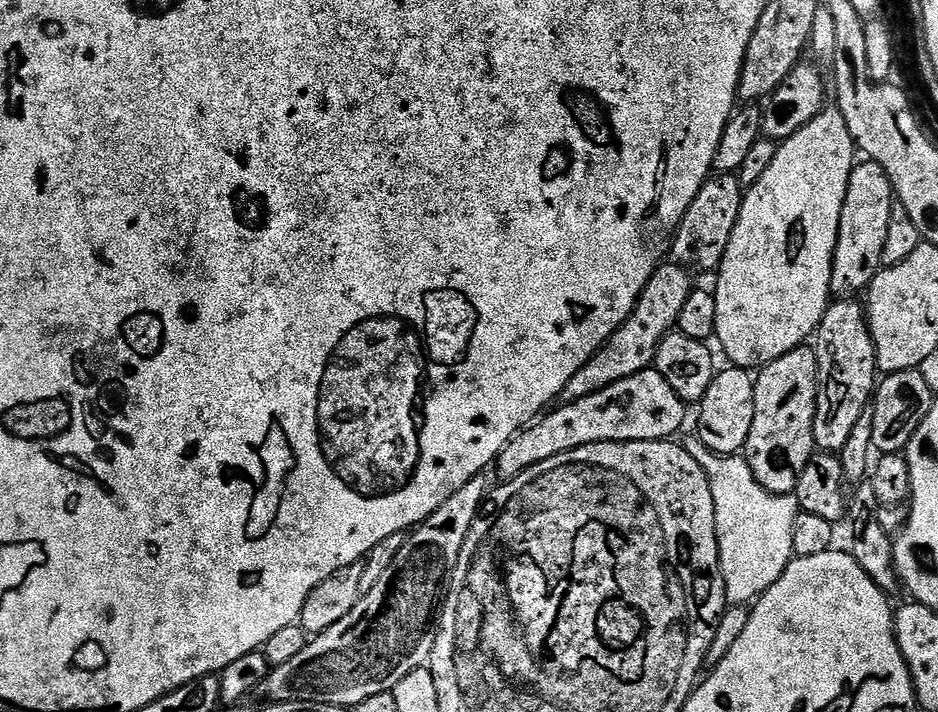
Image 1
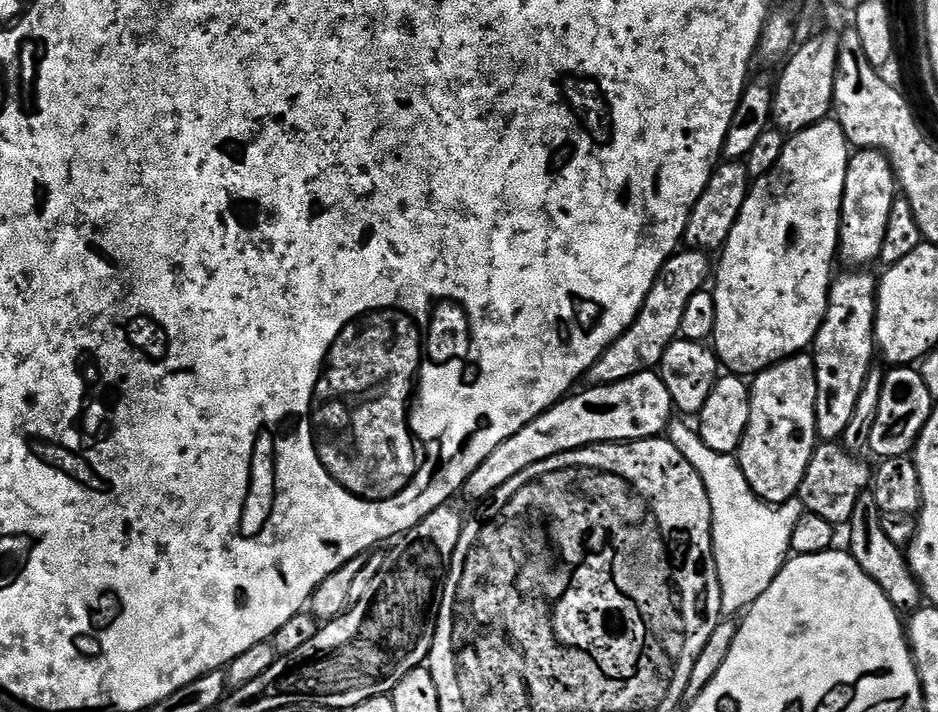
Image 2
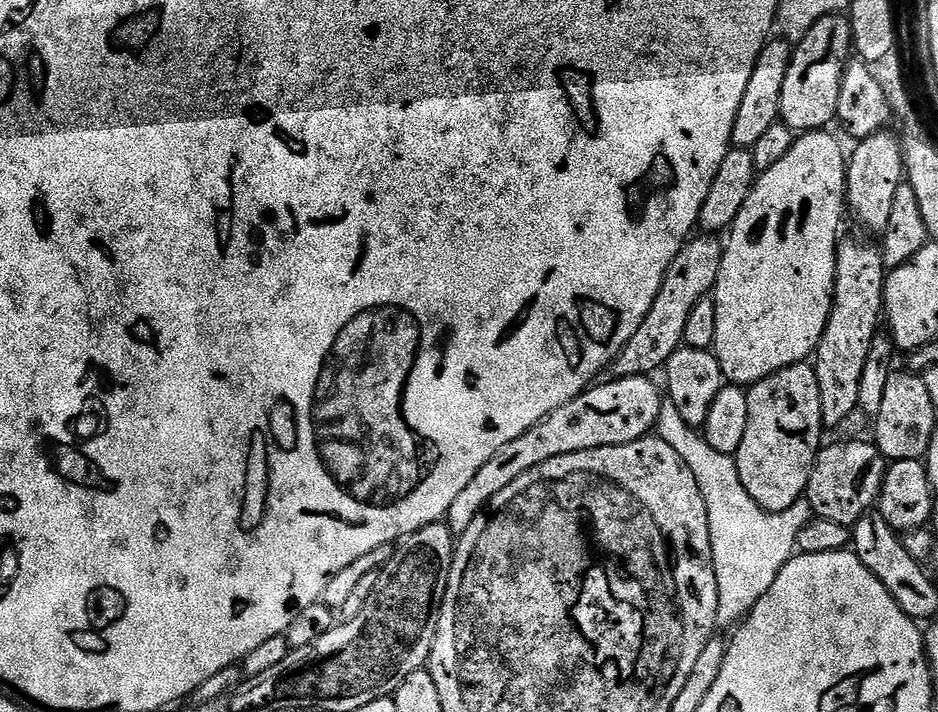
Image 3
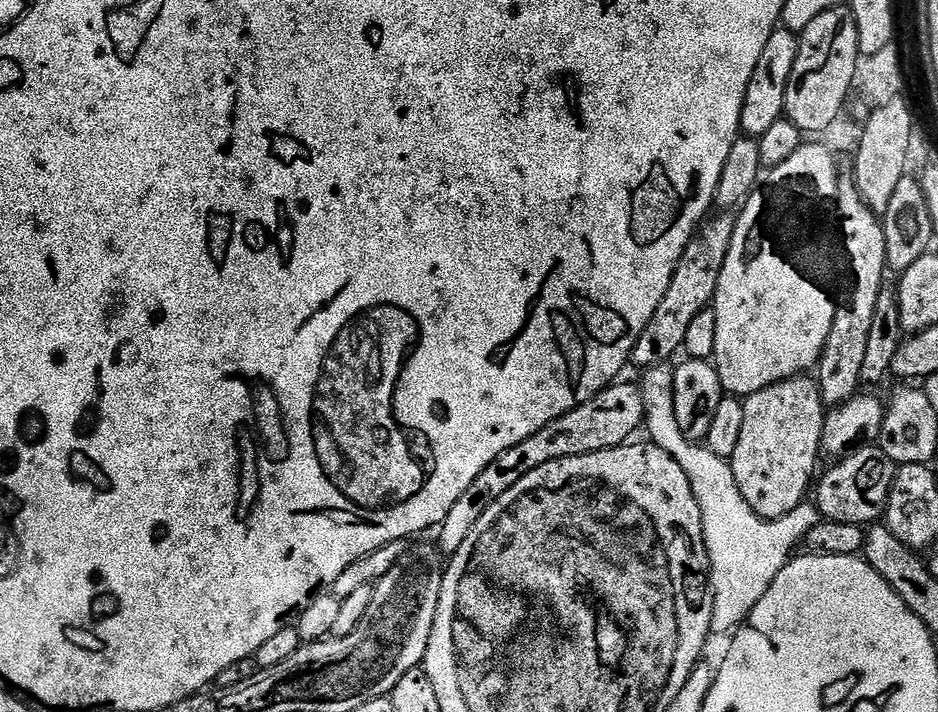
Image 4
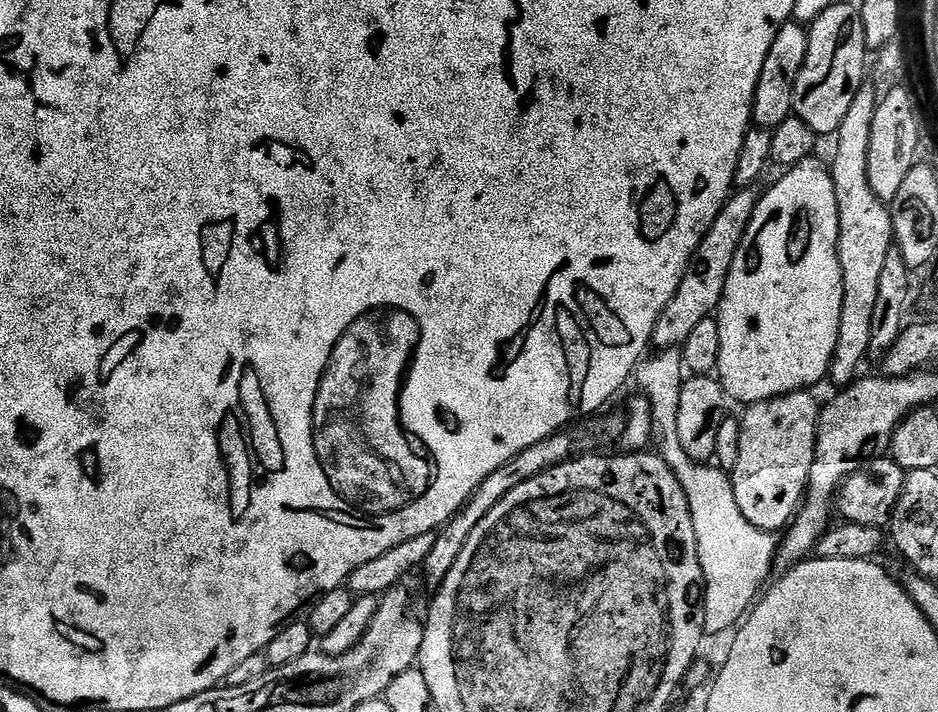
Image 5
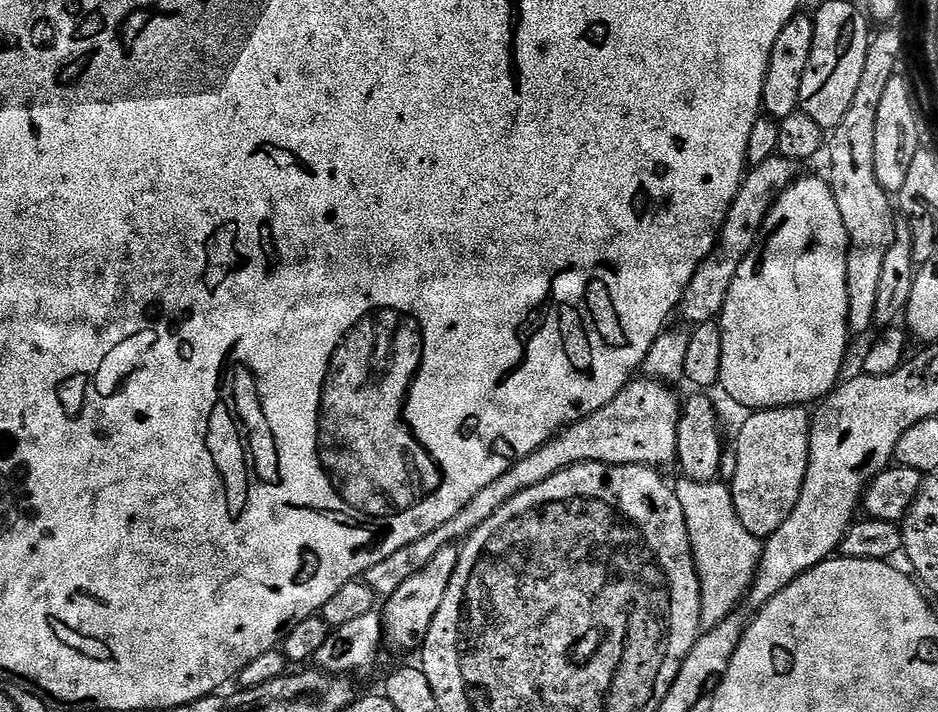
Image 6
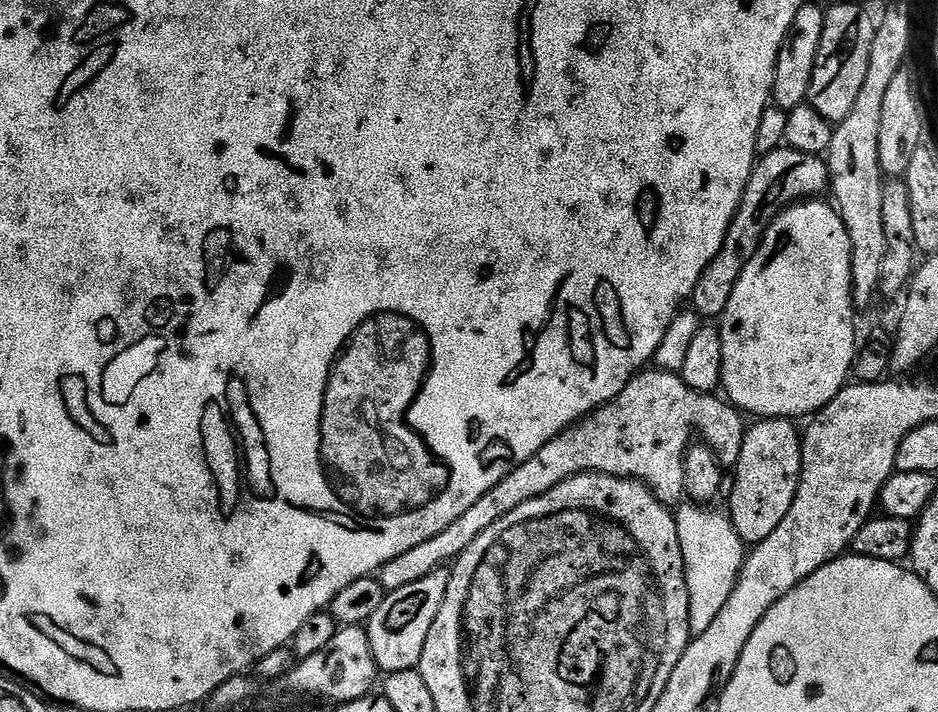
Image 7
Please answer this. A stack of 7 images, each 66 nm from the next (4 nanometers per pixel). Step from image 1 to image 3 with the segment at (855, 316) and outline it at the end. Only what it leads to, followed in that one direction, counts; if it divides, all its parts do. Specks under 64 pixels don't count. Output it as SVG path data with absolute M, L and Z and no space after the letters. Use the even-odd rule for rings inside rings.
M841 239L836 245L836 281L832 291L832 309L826 330L814 353L822 418L829 429L836 428L859 406L858 388L871 343L878 335L884 315L884 282L886 269L875 243Z

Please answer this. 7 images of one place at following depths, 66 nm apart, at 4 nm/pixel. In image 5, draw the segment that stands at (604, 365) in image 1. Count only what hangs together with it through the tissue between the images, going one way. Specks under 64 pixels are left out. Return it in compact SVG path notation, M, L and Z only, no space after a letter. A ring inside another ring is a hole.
M755 187L742 188L733 191L732 195L725 200L724 209L718 214L718 218L714 218L710 230L702 238L702 242L698 246L696 253L692 255L692 261L689 262L688 268L684 271L684 277L674 294L674 298L670 298L670 302L666 302L666 310L662 310L662 314L654 326L651 343L653 349L680 348L686 342L686 338L690 338L693 330L703 320L709 319L719 309L722 302L722 294L726 290L726 278L730 274L730 266L734 266L734 254L738 250L738 246L750 226L750 218L756 209L758 199L758 192L756 191Z

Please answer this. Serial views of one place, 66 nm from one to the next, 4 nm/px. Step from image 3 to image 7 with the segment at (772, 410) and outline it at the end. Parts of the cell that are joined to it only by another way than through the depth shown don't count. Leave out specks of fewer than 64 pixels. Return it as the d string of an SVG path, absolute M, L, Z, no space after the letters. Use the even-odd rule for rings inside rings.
M760 418L755 421L756 424L747 429L744 434L744 441L742 442L742 450L740 457L736 460L734 465L734 494L726 500L726 512L730 517L734 530L741 538L744 539L745 545L755 546L761 544L766 538L770 538L770 534L774 534L774 530L778 530L778 525L782 522L782 518L786 518L786 514L790 514L790 506L796 497L796 491L800 485L800 471L802 470L802 450L800 445L802 443L802 432L798 427L795 428L795 423L792 420L769 420L767 418Z

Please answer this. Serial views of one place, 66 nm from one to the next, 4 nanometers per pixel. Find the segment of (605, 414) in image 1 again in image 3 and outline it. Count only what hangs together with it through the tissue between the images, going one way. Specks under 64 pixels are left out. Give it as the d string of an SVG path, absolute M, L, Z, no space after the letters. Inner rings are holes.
M622 376L612 378L609 384L597 383L578 398L566 402L566 406L554 410L554 414L542 418L542 422L526 430L522 438L506 442L506 446L502 446L502 450L498 450L498 454L494 454L494 458L490 458L490 462L486 462L486 466L474 474L474 478L470 478L462 494L454 498L446 517L453 537L459 538L466 530L470 530L470 522L474 522L474 518L478 518L478 514L487 508L495 496L502 494L502 490L506 490L514 478L522 478L522 474L539 464L550 462L550 458L644 439L655 429L662 403L661 389L659 392L652 380L655 379L648 376Z

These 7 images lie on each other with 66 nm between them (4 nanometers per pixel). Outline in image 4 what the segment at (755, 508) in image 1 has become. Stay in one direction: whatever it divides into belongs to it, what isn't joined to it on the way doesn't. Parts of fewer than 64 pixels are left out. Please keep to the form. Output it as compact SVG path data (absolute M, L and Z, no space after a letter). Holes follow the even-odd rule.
M671 363L659 364L653 368L643 369L641 380L638 380L640 393L644 398L644 419L646 421L647 439L657 444L682 470L686 470L686 478L690 478L690 490L694 490L694 498L698 498L698 510L702 510L702 530L708 551L710 583L712 585L712 632L735 633L747 621L748 615L758 606L762 594L770 590L774 578L783 570L793 555L792 547L799 545L812 527L821 523L822 517L815 503L805 502L790 510L788 516L777 520L763 520L750 506L746 506L746 498L742 498L742 490L738 490L738 482L734 482L734 470L727 459L714 454L703 443L692 441L682 434L682 426L678 426L678 417L674 415L674 374L675 367Z

